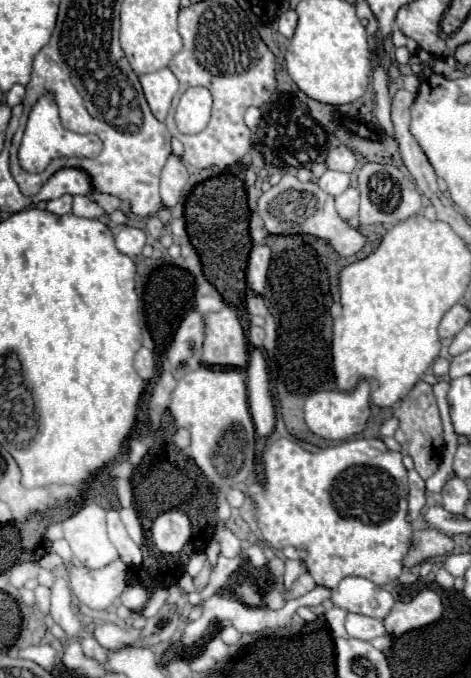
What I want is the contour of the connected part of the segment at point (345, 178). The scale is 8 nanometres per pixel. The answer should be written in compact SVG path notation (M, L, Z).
M326 170L320 180L318 180L318 186L328 192L330 196L338 196L342 194L348 186L350 186L350 174L344 174L344 172L336 172L336 170Z

